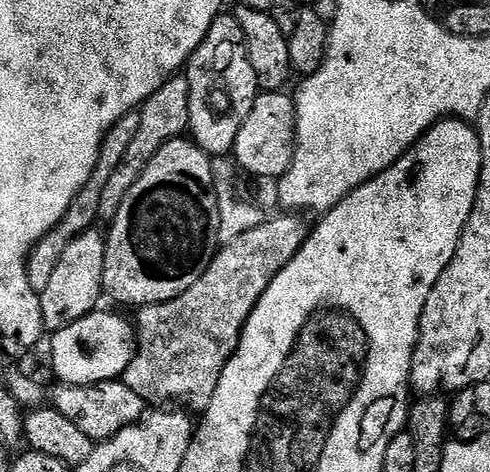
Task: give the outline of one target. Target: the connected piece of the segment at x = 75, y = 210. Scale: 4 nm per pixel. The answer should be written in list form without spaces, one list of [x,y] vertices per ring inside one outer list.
[[[132,112],[121,116],[121,120],[117,120],[117,124],[113,124],[113,128],[109,128],[109,132],[103,135],[103,147],[99,153],[97,168],[93,172],[93,176],[85,184],[85,188],[81,188],[81,192],[75,197],[63,219],[32,248],[27,256],[29,284],[33,284],[35,290],[44,290],[49,285],[49,279],[53,277],[53,271],[56,270],[57,264],[61,261],[61,255],[69,249],[69,244],[73,244],[73,240],[77,240],[77,236],[81,236],[96,225],[99,218],[101,192],[105,192],[105,184],[108,183],[109,176],[113,176],[113,168],[117,168],[117,164],[121,164],[121,159],[124,158],[129,144],[133,144],[139,125],[141,125],[141,116],[138,112]]]

